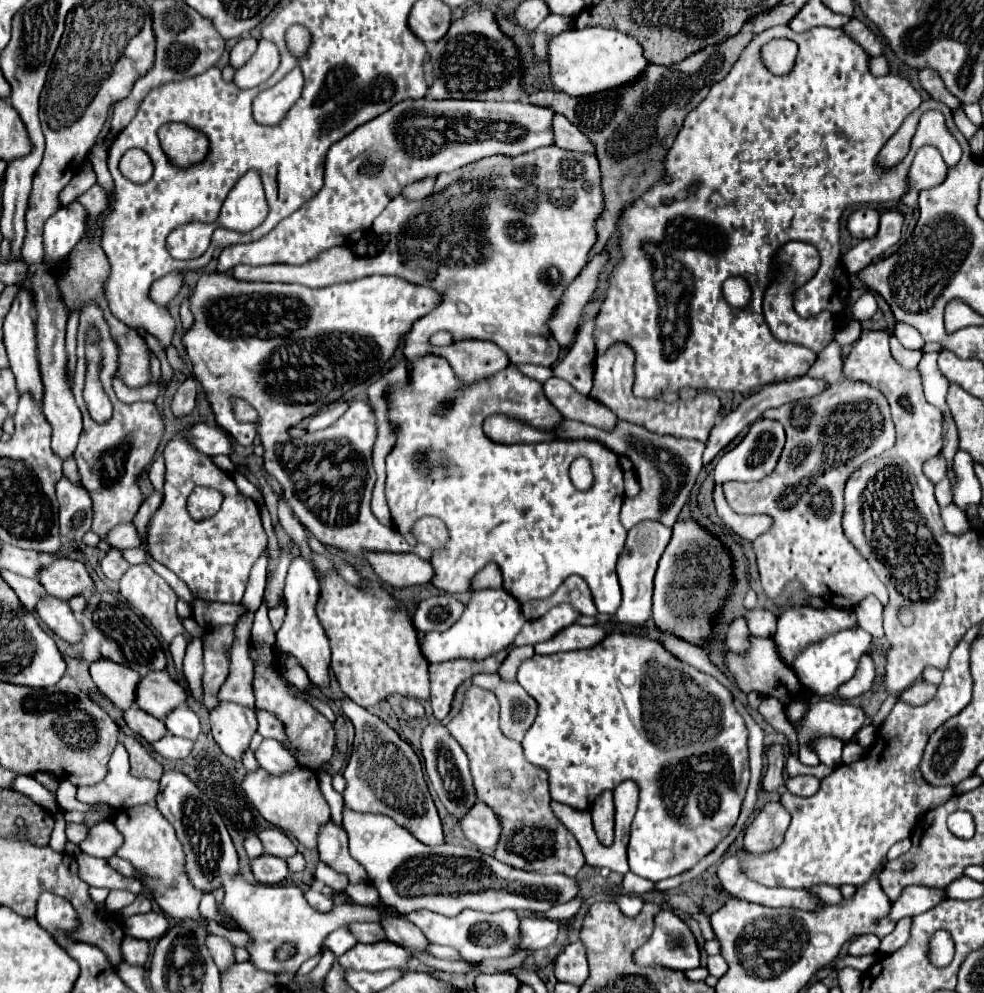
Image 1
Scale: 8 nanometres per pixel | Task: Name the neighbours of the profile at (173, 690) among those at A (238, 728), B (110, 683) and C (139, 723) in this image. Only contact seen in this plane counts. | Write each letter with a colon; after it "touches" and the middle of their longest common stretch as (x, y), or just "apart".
A: apart
B: touches (136, 690)
C: touches (148, 712)

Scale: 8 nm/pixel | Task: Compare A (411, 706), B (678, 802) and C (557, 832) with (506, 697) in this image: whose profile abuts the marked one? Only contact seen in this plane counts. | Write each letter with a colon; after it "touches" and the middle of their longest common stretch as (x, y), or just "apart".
A: apart
B: touches (536, 703)
C: touches (499, 712)

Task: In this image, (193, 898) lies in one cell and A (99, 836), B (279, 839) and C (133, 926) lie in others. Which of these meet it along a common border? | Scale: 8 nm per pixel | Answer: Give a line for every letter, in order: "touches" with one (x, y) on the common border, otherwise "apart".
A: touches (122, 835)
B: apart
C: touches (166, 915)

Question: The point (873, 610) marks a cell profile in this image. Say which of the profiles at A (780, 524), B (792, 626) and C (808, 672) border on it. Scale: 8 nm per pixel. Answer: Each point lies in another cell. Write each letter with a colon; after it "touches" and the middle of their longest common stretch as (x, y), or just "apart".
A: touches (866, 596)
B: touches (856, 616)
C: touches (865, 630)

